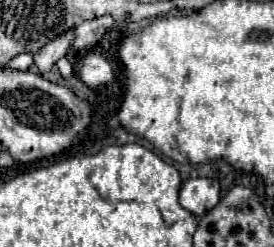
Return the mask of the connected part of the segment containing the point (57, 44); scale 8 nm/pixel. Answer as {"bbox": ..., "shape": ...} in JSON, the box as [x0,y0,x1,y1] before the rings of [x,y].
{"bbox":[34,31,74,75],"shape":[[[68,31],[68,33],[64,33],[62,37],[54,39],[52,43],[44,45],[38,53],[34,53],[34,65],[38,67],[38,71],[40,71],[42,75],[48,73],[48,71],[54,67],[54,63],[56,63],[60,57],[66,55],[72,37],[74,37],[74,33]]]}

